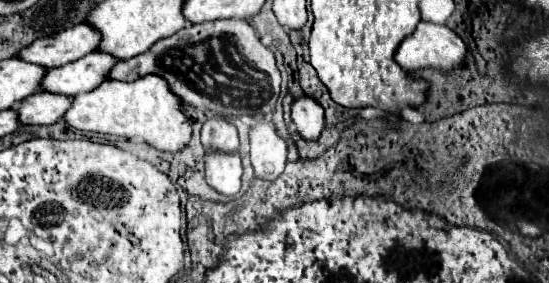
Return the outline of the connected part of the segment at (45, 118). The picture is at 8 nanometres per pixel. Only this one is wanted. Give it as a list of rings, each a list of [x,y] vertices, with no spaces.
[[[35,92],[27,96],[17,108],[19,124],[25,126],[49,126],[63,118],[63,112],[69,104],[67,96],[55,96],[49,92]]]

